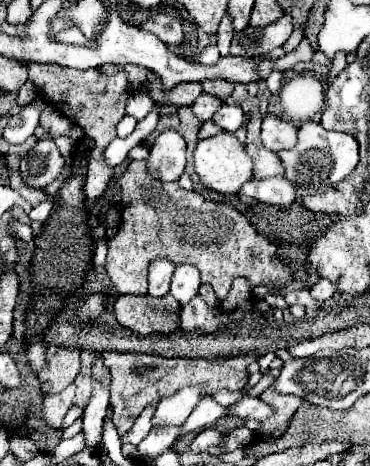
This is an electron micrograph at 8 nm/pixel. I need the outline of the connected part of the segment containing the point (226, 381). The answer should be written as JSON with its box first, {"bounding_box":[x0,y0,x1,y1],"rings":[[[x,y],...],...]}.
{"bounding_box":[104,351,260,435],"rings":[[[106,351],[104,363],[112,375],[110,387],[110,407],[112,407],[112,421],[118,429],[118,435],[126,435],[128,429],[134,425],[138,415],[152,403],[174,395],[184,385],[200,385],[206,393],[216,393],[220,389],[228,391],[242,391],[248,383],[248,365],[256,361],[260,353],[244,353],[238,357],[224,357],[216,361],[206,359],[168,358],[148,353],[118,353]]]}

